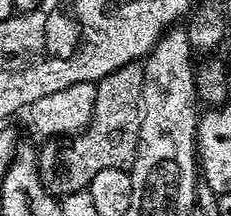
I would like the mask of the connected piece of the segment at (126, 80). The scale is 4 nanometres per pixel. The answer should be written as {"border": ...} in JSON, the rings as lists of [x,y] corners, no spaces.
{"border":[[[141,63],[125,64],[120,70],[112,70],[112,74],[97,81],[95,110],[91,116],[90,124],[74,135],[65,138],[50,138],[46,145],[38,148],[38,169],[44,186],[55,196],[61,198],[73,192],[85,192],[90,187],[92,178],[100,174],[100,170],[120,168],[128,170],[133,166],[136,158],[136,146],[140,142],[141,124],[141,90],[144,87],[144,70]]]}

